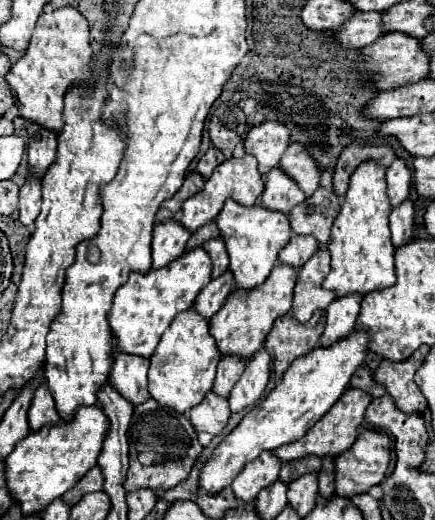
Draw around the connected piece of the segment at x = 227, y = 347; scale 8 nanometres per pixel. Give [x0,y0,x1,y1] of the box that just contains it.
[209,263,297,359]

